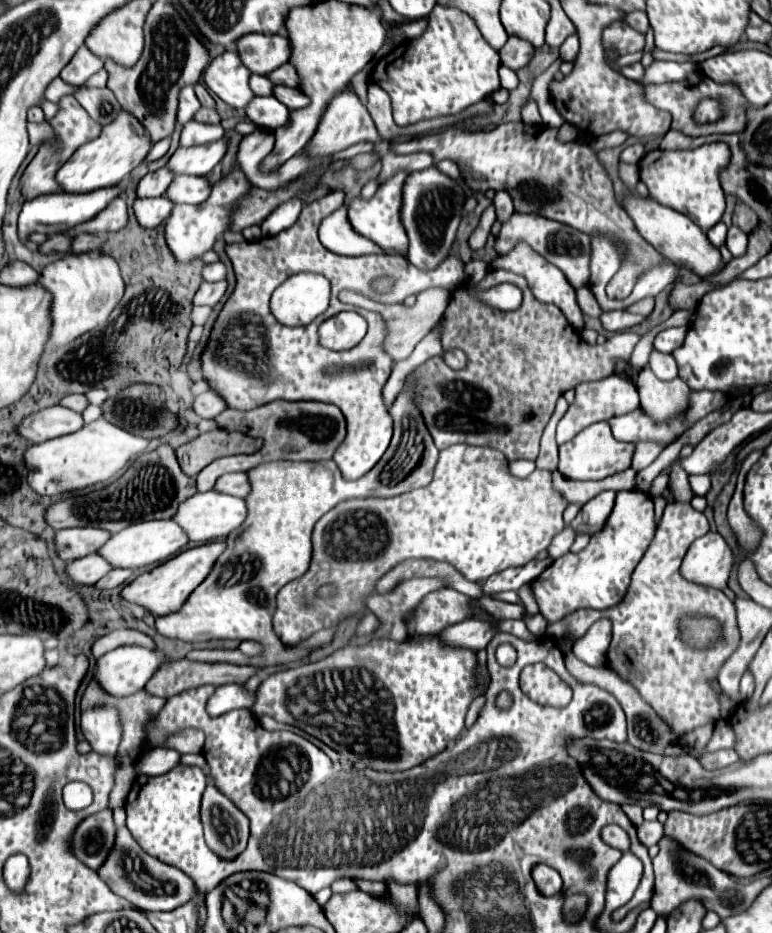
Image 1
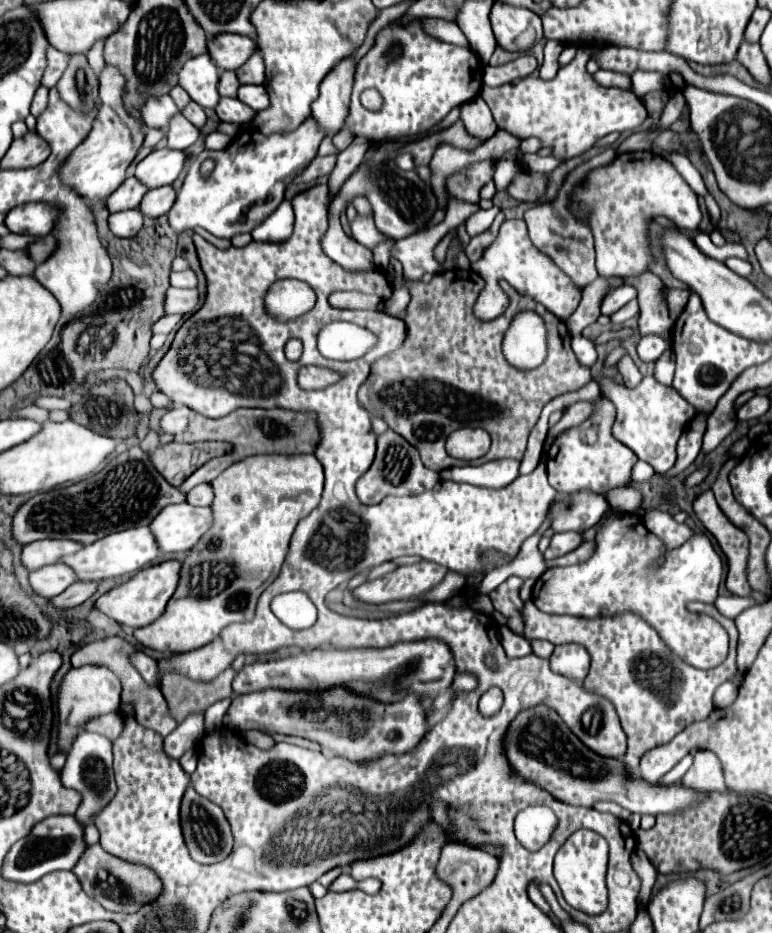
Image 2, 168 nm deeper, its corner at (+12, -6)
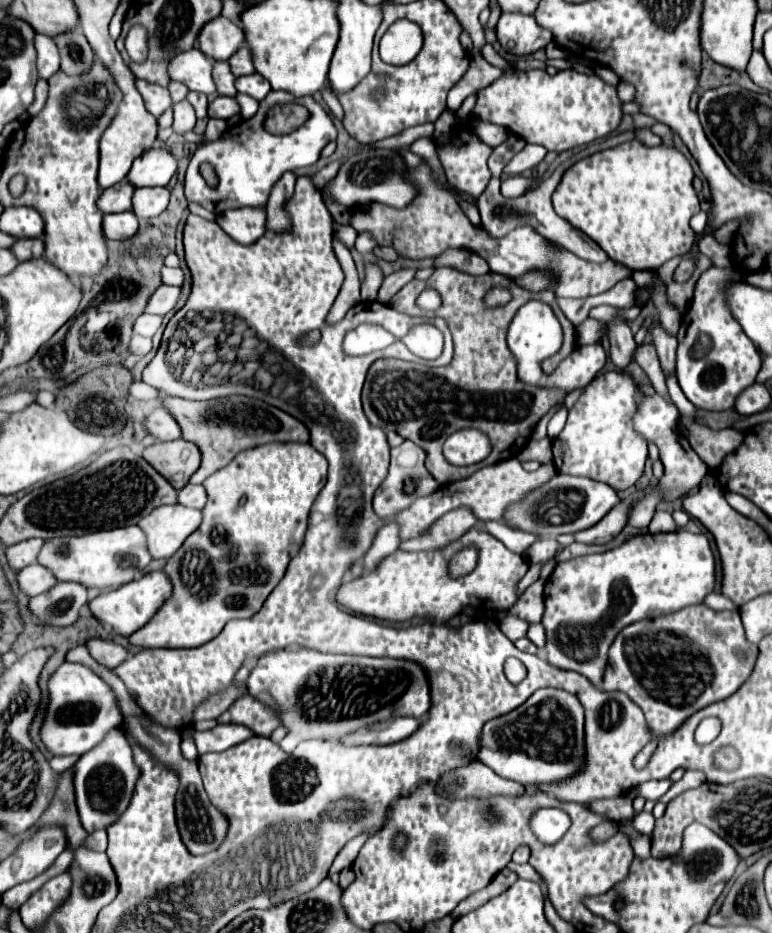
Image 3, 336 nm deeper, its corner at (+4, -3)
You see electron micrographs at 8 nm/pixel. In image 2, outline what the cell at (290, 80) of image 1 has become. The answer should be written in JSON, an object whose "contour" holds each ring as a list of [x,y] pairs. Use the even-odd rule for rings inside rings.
{"contour":[[[260,54],[252,56],[248,64],[236,70],[236,76],[242,84],[264,84],[266,82],[266,70],[264,70],[264,58]]]}

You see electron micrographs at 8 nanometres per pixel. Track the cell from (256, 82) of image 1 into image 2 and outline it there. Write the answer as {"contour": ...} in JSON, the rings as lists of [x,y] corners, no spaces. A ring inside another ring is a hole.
{"contour":[[[222,72],[220,76],[220,84],[218,84],[218,90],[222,96],[230,96],[230,98],[236,98],[238,96],[238,88],[240,88],[240,80],[234,72]]]}

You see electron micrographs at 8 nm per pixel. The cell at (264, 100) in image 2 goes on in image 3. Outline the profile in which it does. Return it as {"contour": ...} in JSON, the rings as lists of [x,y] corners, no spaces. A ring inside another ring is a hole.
{"contour":[[[252,73],[248,77],[238,77],[236,89],[238,89],[238,93],[246,93],[246,95],[254,97],[256,101],[262,101],[272,87],[268,85],[268,81],[264,77],[260,77],[258,73]]]}

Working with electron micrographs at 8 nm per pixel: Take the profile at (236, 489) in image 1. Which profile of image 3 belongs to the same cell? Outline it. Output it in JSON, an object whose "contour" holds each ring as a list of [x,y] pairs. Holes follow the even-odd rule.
{"contour":[[[188,483],[180,493],[178,493],[178,503],[184,507],[194,507],[202,509],[206,505],[206,491],[202,485],[192,485]]]}

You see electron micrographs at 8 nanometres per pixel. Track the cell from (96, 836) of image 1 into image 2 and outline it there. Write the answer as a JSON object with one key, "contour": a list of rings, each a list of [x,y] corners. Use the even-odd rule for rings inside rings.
{"contour":[[[52,816],[38,822],[26,838],[18,840],[12,846],[12,850],[8,852],[4,860],[2,874],[8,880],[34,882],[54,870],[72,870],[76,862],[80,860],[80,856],[84,854],[84,850],[86,850],[84,826],[76,818],[70,818],[70,816]]]}

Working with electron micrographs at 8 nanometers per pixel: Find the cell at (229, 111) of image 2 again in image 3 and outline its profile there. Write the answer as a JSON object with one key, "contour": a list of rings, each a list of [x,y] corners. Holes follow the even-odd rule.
{"contour":[[[218,95],[210,105],[208,105],[208,117],[216,117],[216,119],[228,119],[232,115],[236,115],[240,111],[238,103],[234,97],[222,97]]]}

